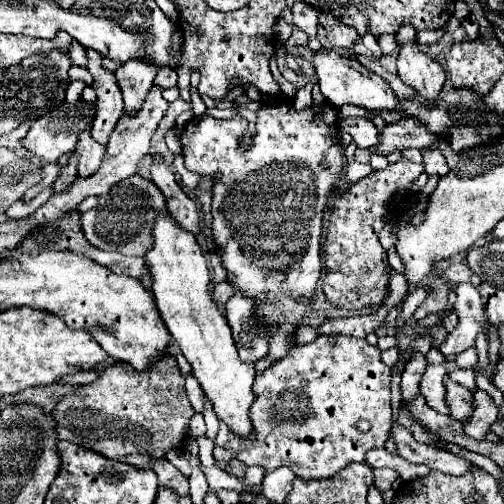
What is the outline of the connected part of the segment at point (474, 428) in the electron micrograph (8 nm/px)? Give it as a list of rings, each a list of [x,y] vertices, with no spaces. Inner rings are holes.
[[[477,389],[477,391],[475,391],[473,415],[471,415],[471,419],[469,419],[467,423],[463,423],[465,433],[467,433],[469,437],[473,437],[473,439],[479,439],[479,441],[485,439],[489,427],[497,421],[497,415],[499,415],[499,409],[497,409],[497,405],[493,403],[493,399],[491,399],[485,391]]]

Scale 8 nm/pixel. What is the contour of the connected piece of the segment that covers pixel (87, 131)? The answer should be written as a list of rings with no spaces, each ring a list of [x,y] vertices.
[[[91,123],[79,133],[77,151],[79,151],[79,177],[91,177],[99,169],[101,157],[105,153],[105,149],[91,139]]]

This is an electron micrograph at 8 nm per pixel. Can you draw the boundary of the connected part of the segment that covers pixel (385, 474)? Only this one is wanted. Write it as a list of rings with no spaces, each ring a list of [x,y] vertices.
[[[373,469],[373,475],[375,475],[375,485],[381,491],[391,489],[393,481],[397,479],[397,471],[393,471],[393,469]]]

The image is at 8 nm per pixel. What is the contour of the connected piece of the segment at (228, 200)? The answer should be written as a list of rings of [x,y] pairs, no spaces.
[[[275,95],[273,103],[263,105],[257,111],[257,135],[253,137],[253,147],[243,153],[239,149],[239,137],[247,129],[247,119],[213,119],[195,117],[187,123],[181,147],[185,167],[193,173],[207,175],[213,179],[211,193],[211,213],[213,213],[213,237],[217,253],[227,269],[229,283],[243,295],[257,301],[257,315],[261,321],[275,321],[279,325],[277,335],[271,339],[269,357],[273,361],[287,355],[293,347],[291,335],[295,323],[309,309],[315,295],[315,287],[321,275],[319,241],[323,231],[323,213],[329,207],[329,197],[341,179],[345,159],[341,153],[339,129],[337,129],[337,109],[331,103],[315,103],[303,111],[295,111],[291,99]]]

